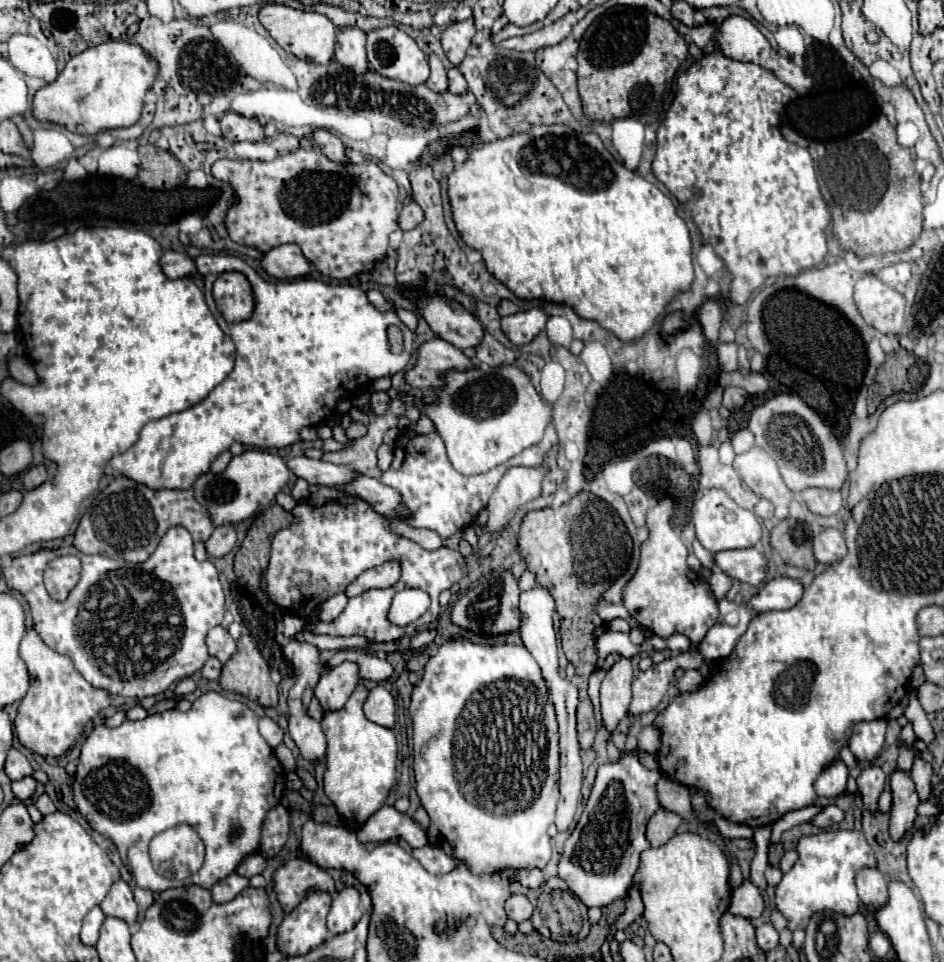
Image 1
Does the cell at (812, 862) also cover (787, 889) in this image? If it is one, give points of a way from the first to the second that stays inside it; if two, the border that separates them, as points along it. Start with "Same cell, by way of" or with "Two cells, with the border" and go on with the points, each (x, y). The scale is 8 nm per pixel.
Same cell, by way of (791, 887)

